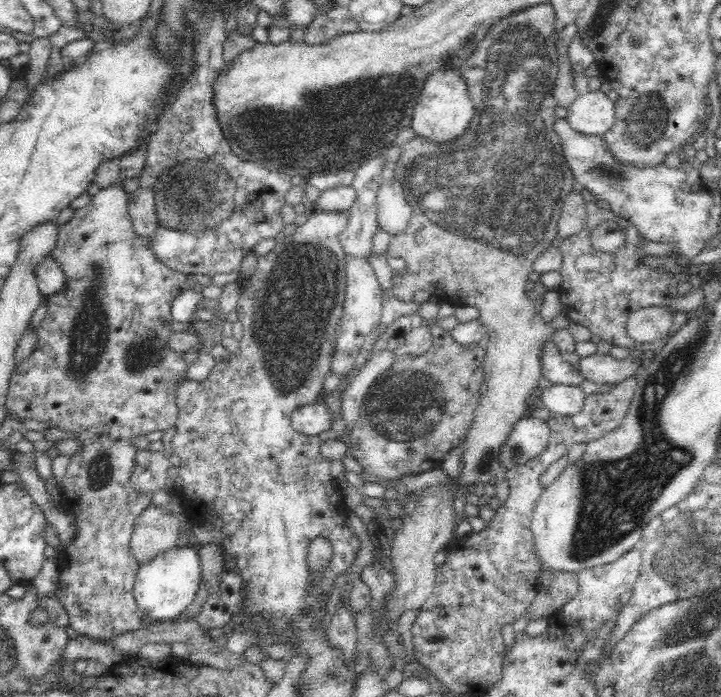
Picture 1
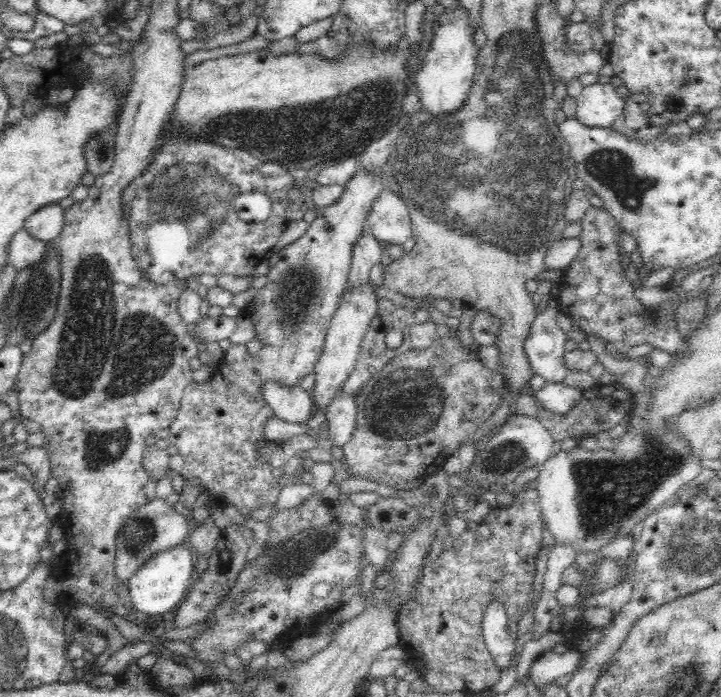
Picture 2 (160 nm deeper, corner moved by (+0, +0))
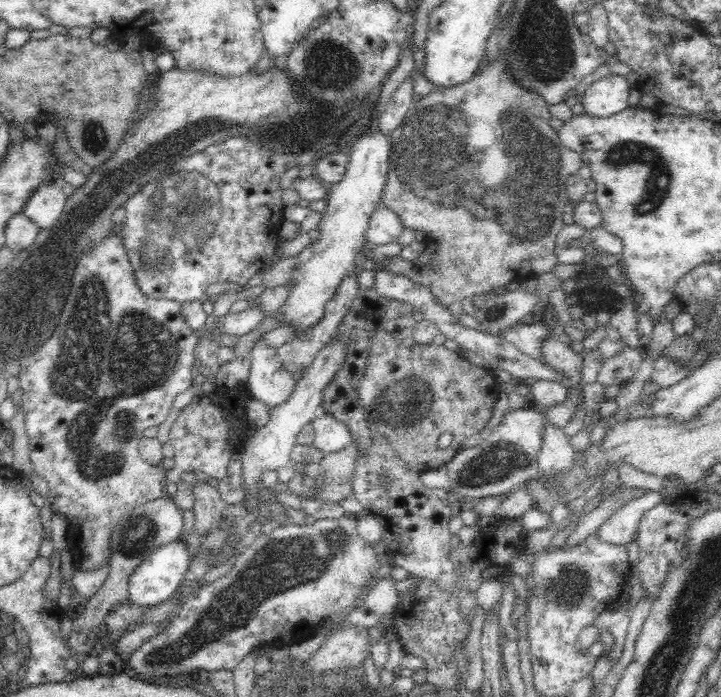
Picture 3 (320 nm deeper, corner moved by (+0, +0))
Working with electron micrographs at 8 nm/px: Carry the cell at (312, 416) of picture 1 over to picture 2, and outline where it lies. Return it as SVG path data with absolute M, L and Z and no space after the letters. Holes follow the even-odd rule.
M275 378L260 385L262 399L278 418L299 424L312 418L312 399L302 387L296 384L282 384Z

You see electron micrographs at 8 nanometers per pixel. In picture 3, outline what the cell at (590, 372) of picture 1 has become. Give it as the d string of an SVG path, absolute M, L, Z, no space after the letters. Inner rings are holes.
M551 335L540 340L542 360L552 368L563 372L573 384L578 384L582 373L582 353L575 354L569 345L562 343Z

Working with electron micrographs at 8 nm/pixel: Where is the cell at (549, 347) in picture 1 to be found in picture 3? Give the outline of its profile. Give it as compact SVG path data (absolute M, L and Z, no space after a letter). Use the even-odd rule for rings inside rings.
M545 318L545 322L540 320L530 324L518 322L516 325L508 326L506 330L500 330L498 336L517 346L522 352L526 352L528 356L533 356L536 360L539 360L542 359L540 340L544 336L549 336L548 328L543 323L547 323L547 318Z

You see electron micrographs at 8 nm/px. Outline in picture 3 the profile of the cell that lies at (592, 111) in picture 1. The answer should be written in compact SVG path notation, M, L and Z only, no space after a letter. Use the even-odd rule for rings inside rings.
M608 75L582 88L582 104L588 114L612 116L628 108L628 95L632 85L624 75Z

